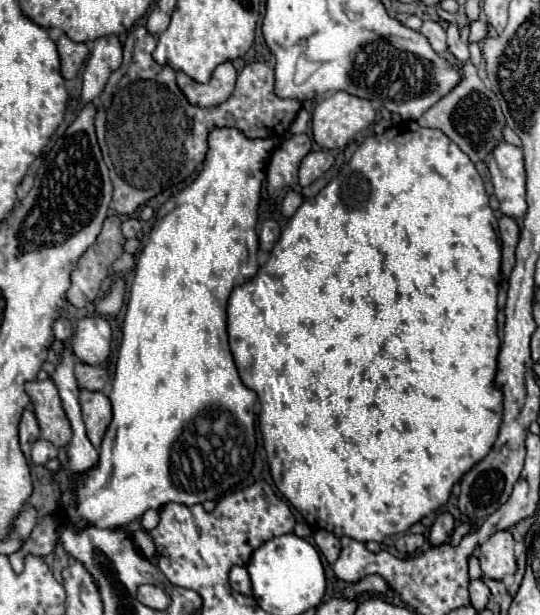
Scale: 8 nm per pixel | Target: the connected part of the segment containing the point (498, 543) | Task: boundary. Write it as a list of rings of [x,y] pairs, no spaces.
[[[499,531],[491,535],[481,545],[481,571],[489,579],[503,579],[517,571],[517,561],[513,553],[513,535],[509,531]]]

